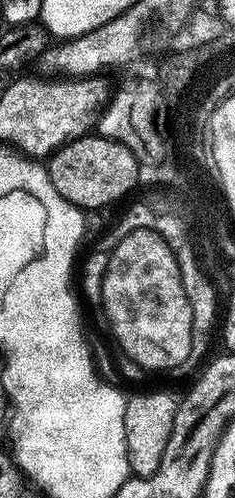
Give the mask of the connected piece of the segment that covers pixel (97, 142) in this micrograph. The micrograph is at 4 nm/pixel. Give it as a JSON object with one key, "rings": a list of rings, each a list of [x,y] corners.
{"rings":[[[101,135],[77,137],[61,149],[55,149],[48,161],[48,172],[52,189],[60,191],[65,201],[83,211],[102,209],[121,197],[129,198],[140,181],[140,170],[132,151],[119,141]]]}

